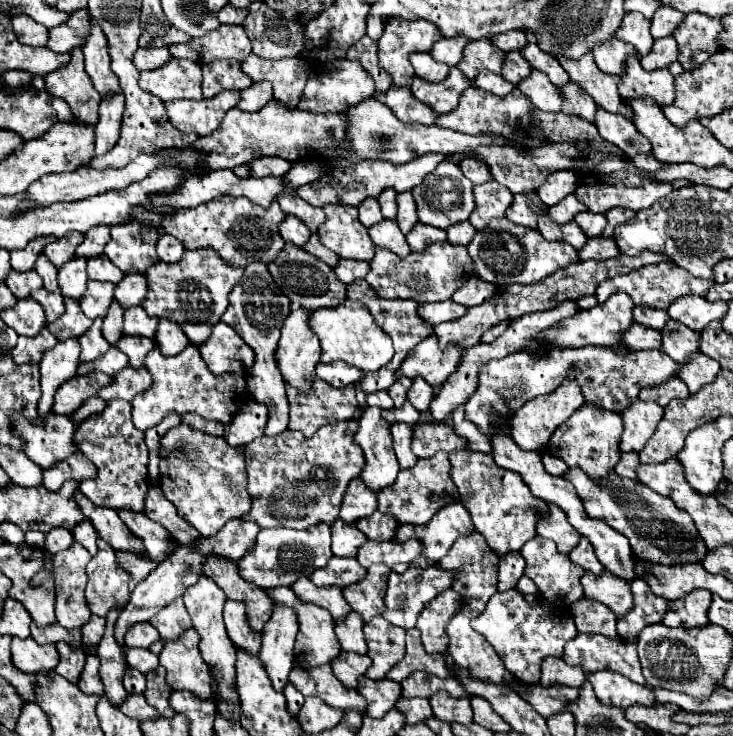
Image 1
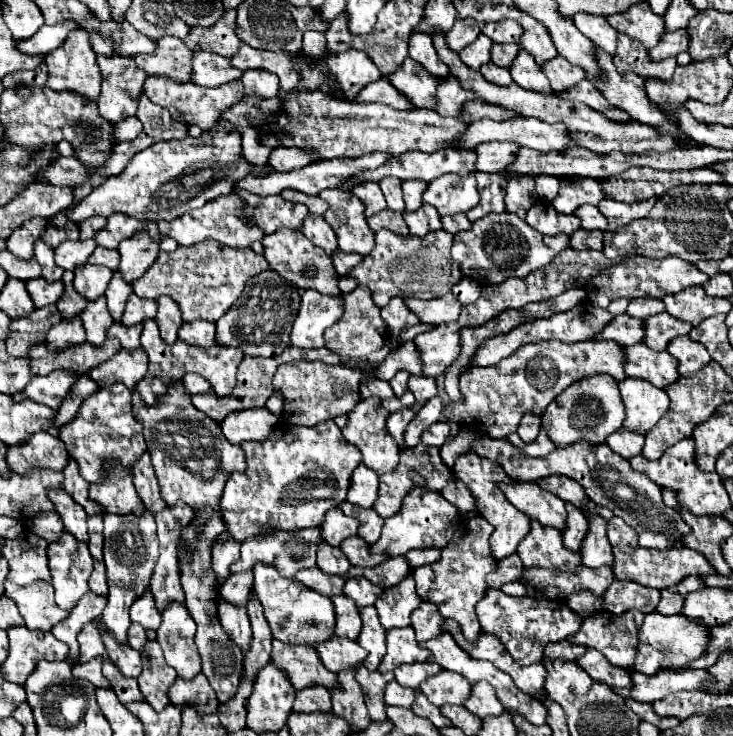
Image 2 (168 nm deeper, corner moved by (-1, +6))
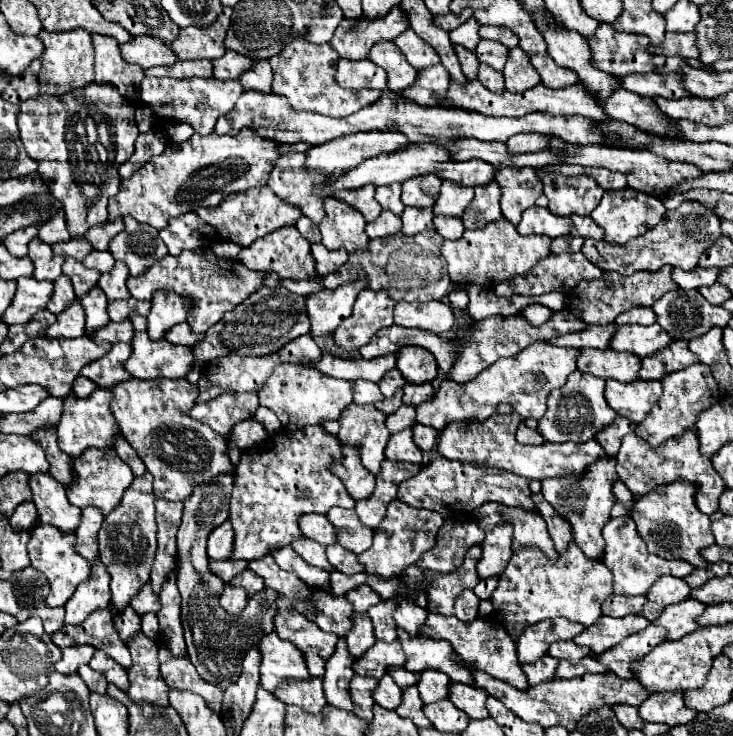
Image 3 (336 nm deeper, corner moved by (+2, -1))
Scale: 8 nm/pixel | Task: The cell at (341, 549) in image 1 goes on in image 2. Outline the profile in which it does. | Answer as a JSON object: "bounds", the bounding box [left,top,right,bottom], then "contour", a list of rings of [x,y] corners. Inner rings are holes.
{"bounds":[322,508,360,546],"contour":[[[332,508],[326,514],[326,520],[322,522],[322,536],[324,536],[326,544],[340,546],[342,540],[356,536],[358,528],[360,528],[360,524],[356,518],[346,516],[340,508]]]}

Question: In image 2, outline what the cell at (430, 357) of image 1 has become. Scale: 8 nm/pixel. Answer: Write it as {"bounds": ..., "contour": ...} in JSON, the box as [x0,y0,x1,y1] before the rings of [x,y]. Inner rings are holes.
{"bounds":[374,342,422,380],"contour":[[[404,342],[400,352],[390,354],[388,360],[384,360],[384,364],[380,364],[374,372],[376,378],[382,380],[390,380],[398,370],[408,370],[414,376],[422,376],[422,360],[420,360],[420,352],[416,348],[414,342]]]}

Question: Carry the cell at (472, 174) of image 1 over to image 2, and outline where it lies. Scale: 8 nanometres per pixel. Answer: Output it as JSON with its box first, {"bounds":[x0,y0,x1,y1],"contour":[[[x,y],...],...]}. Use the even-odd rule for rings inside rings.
{"bounds":[476,142,520,174],"contour":[[[490,142],[490,144],[480,144],[476,150],[476,172],[496,172],[502,174],[502,168],[514,160],[514,148],[520,148],[518,144],[510,142]]]}

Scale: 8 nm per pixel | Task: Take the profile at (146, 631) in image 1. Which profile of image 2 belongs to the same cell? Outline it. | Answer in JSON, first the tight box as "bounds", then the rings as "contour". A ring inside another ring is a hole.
{"bounds":[130,592,160,630],"contour":[[[150,592],[138,598],[130,608],[130,622],[140,624],[144,630],[156,630],[160,626],[160,612],[154,608],[154,600],[150,600]]]}

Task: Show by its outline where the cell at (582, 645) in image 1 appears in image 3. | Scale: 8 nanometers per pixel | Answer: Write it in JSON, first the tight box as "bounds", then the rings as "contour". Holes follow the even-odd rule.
{"bounds":[573,615,647,655],"contour":[[[601,615],[591,627],[585,627],[583,633],[579,633],[573,641],[577,645],[585,645],[589,647],[595,655],[615,647],[617,643],[621,643],[625,637],[643,631],[647,627],[647,619],[643,619],[643,615],[627,615],[621,619],[613,619],[613,617],[605,617]]]}

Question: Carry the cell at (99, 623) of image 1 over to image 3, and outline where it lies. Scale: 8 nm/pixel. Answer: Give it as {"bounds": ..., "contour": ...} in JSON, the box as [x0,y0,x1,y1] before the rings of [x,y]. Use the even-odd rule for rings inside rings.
{"bounds":[55,645,95,675],"contour":[[[71,645],[71,647],[63,649],[63,657],[59,663],[55,663],[55,671],[63,673],[63,675],[73,675],[73,673],[77,673],[79,665],[89,663],[93,653],[95,653],[95,647],[91,647],[91,645]]]}

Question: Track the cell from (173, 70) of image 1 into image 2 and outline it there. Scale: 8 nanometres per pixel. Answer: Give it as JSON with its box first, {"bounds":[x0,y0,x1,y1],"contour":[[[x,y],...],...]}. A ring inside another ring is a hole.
{"bounds":[136,36,194,84],"contour":[[[166,36],[158,40],[158,48],[152,54],[142,54],[136,60],[138,68],[146,72],[146,76],[166,76],[180,84],[190,82],[192,72],[192,56],[194,52],[186,48],[186,44],[178,38]]]}

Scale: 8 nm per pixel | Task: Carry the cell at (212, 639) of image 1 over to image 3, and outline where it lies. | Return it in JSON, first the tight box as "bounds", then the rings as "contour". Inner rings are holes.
{"bounds":[207,519,233,559],"contour":[[[227,519],[219,527],[215,527],[207,539],[207,553],[211,559],[227,559],[231,555],[231,543],[233,543],[233,525]]]}

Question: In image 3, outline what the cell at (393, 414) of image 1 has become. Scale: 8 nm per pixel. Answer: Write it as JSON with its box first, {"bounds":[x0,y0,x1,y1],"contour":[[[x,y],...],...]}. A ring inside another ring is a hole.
{"bounds":[375,389,403,415],"contour":[[[397,389],[391,399],[383,399],[383,401],[379,401],[379,403],[375,403],[375,407],[377,407],[379,411],[383,411],[385,415],[391,415],[391,413],[397,411],[399,405],[403,403],[401,399],[403,399],[403,389]]]}

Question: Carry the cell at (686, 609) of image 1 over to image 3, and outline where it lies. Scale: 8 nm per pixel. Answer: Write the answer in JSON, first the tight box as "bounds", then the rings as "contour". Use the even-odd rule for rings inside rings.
{"bounds":[643,575,691,621],"contour":[[[663,575],[647,593],[647,603],[643,605],[643,615],[649,621],[655,621],[659,617],[659,613],[663,611],[663,607],[671,605],[671,603],[679,603],[683,599],[687,599],[691,593],[691,587],[687,587],[687,583],[679,577],[671,577],[671,575]]]}

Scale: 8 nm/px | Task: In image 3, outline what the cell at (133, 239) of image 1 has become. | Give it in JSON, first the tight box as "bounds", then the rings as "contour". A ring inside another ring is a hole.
{"bounds":[85,219,123,251],"contour":[[[123,219],[105,221],[103,225],[95,225],[95,227],[91,227],[91,229],[85,233],[85,237],[87,237],[87,241],[93,245],[93,249],[103,251],[103,249],[107,249],[109,241],[111,241],[119,231],[123,231]]]}

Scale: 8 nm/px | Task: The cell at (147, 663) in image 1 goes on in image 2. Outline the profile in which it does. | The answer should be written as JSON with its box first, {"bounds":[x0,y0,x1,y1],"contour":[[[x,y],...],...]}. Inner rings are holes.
{"bounds":[128,624,148,652],"contour":[[[132,624],[132,626],[130,626],[130,632],[128,632],[128,644],[130,644],[134,650],[142,652],[144,646],[146,646],[146,642],[148,642],[146,630],[144,630],[144,628],[138,628],[138,624]]]}

